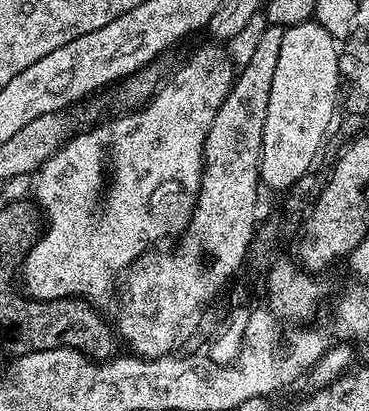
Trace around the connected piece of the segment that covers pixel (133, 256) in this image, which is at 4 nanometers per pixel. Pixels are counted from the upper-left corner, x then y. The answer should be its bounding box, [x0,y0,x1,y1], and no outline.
[19,44,235,304]

